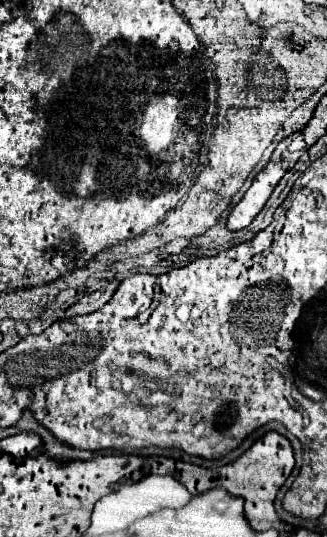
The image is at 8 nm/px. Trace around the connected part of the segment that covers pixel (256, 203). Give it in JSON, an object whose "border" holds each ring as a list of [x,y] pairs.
{"border":[[[273,156],[267,166],[253,178],[249,190],[243,194],[241,202],[231,210],[227,218],[227,230],[243,230],[251,224],[251,220],[261,212],[263,204],[271,196],[273,188],[285,174],[285,158],[281,162],[281,156]]]}

